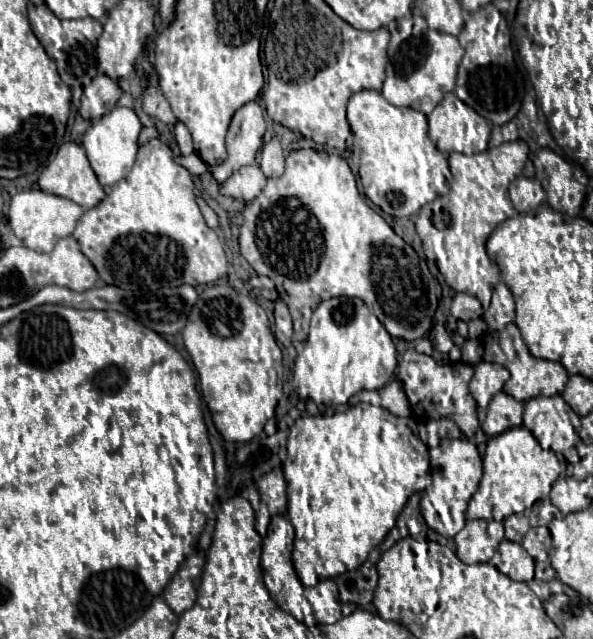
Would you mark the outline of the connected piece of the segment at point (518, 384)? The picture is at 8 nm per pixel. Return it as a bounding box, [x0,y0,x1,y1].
[482,324,568,402]

